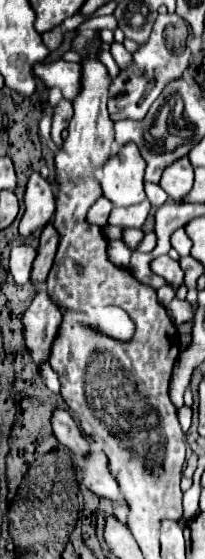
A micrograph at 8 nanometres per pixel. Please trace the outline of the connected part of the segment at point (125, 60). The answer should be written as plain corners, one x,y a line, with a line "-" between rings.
121,43
111,45
111,55
113,55
115,63
119,65
119,69
127,69
127,67
133,65
133,55

